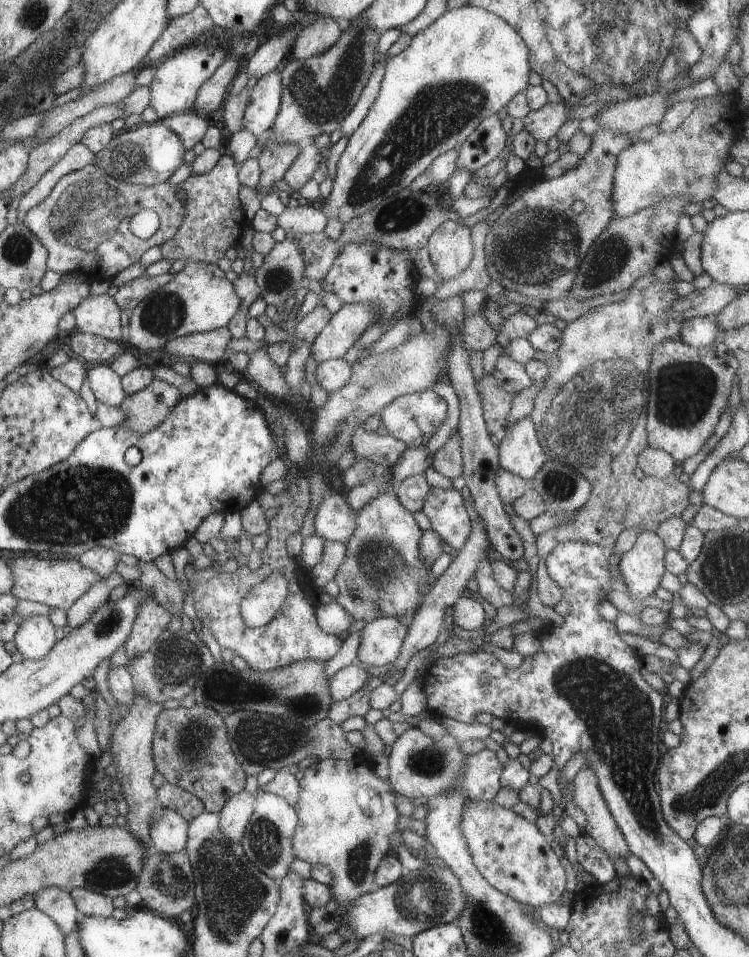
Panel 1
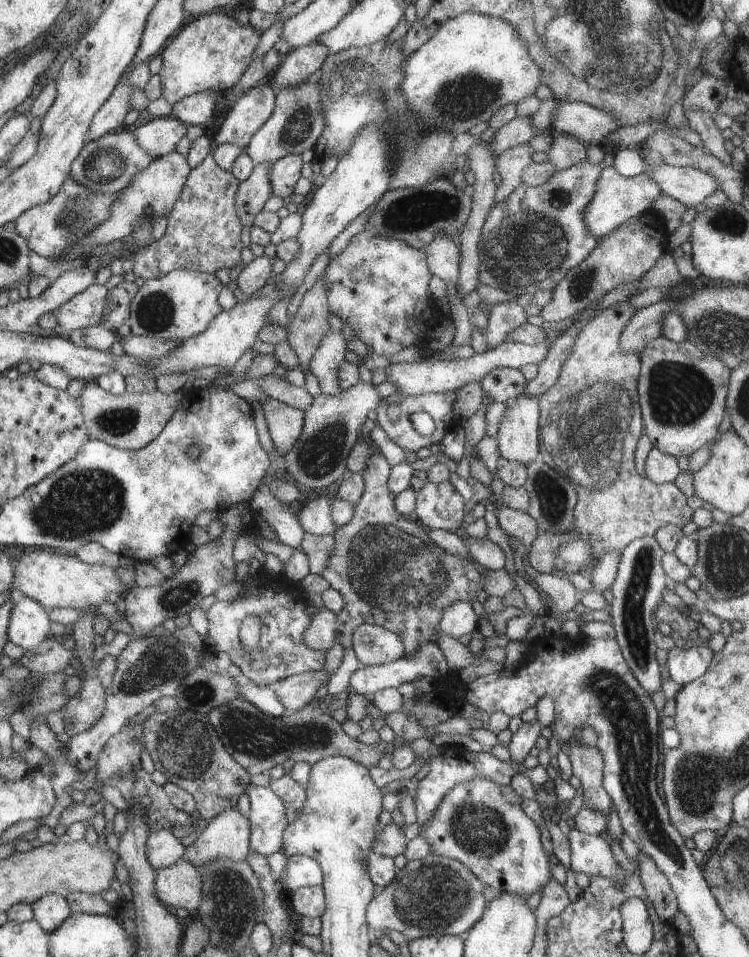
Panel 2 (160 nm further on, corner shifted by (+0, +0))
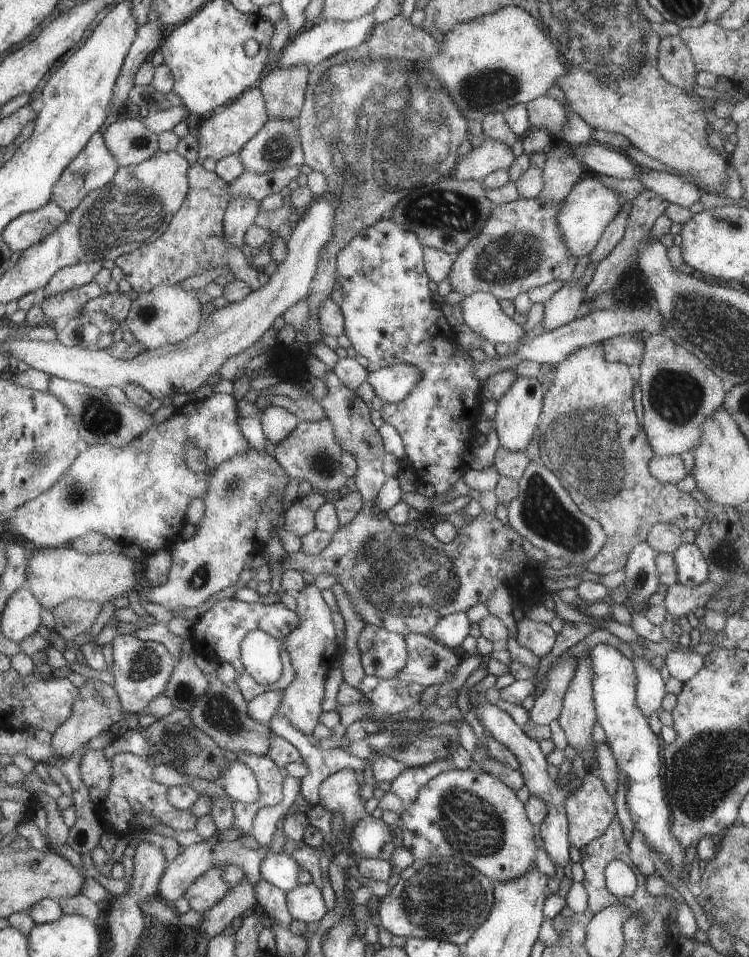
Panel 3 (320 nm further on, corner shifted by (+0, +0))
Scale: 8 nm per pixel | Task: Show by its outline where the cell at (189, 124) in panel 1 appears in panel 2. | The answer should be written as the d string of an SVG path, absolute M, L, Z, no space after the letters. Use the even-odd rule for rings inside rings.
M172 116L153 117L129 127L137 142L154 157L161 157L175 150L178 141L189 127Z

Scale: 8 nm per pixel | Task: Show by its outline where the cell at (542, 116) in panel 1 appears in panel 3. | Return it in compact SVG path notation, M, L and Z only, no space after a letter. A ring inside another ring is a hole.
M484 138L478 148L472 148L469 154L460 158L452 177L460 181L479 181L496 170L509 170L514 160L512 148L498 140Z

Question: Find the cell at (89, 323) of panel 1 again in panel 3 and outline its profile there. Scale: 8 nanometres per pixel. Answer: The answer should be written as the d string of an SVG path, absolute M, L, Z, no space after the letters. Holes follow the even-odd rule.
M92 281L88 285L82 285L77 289L70 289L49 297L44 296L40 308L53 323L60 317L74 317L77 310L84 309L86 301L94 300L105 292L105 287L99 286L95 281Z

